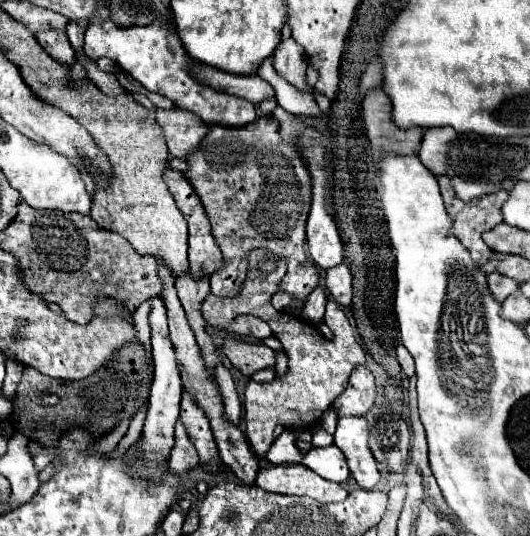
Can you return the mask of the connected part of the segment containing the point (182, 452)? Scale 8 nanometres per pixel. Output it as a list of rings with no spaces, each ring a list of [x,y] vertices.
[[[177,421],[177,427],[175,427],[175,447],[171,451],[169,465],[171,465],[173,471],[189,471],[189,469],[197,467],[197,463],[199,463],[197,451],[193,447],[193,443],[189,441],[183,423]]]

